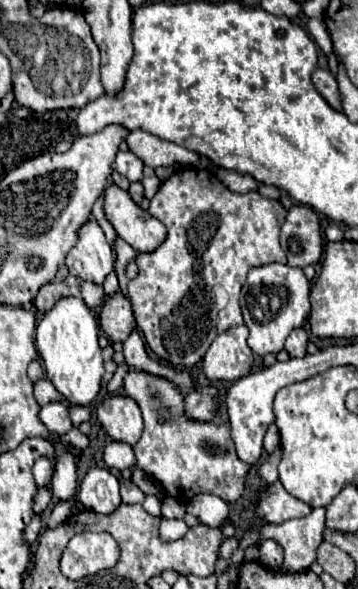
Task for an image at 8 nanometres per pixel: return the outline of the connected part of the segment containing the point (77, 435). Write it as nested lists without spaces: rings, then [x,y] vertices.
[[[72,428],[68,434],[60,436],[58,442],[64,444],[64,446],[70,444],[70,446],[76,446],[76,448],[86,448],[86,446],[88,446],[88,438],[86,438],[78,428]]]

